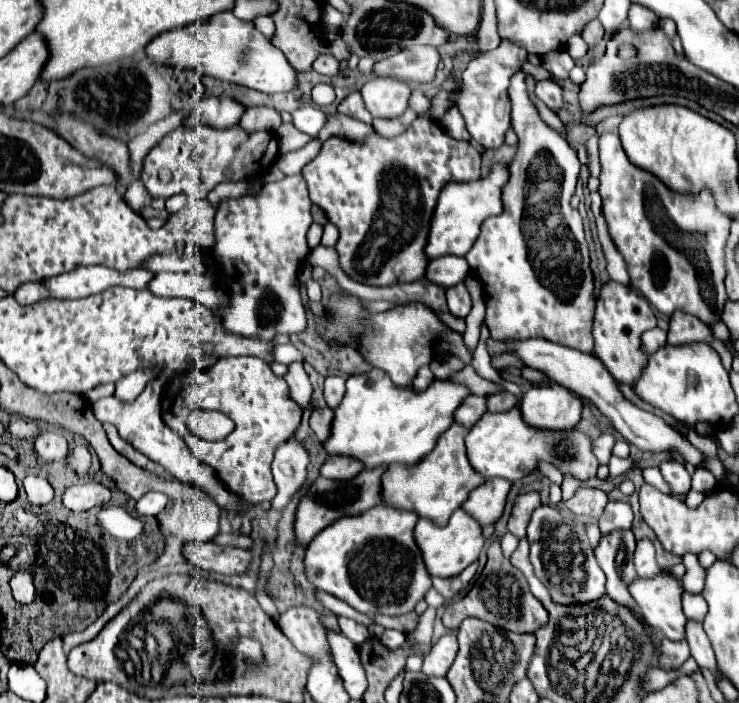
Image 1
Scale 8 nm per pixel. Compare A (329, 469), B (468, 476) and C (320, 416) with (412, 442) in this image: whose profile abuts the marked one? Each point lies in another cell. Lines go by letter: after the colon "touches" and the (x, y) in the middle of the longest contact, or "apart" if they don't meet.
A: touches (348, 457)
B: touches (424, 455)
C: touches (329, 426)

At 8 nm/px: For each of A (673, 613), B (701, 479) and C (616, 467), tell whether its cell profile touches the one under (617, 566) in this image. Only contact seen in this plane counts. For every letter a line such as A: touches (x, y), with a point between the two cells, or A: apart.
A: touches (632, 597)
B: apart
C: apart

